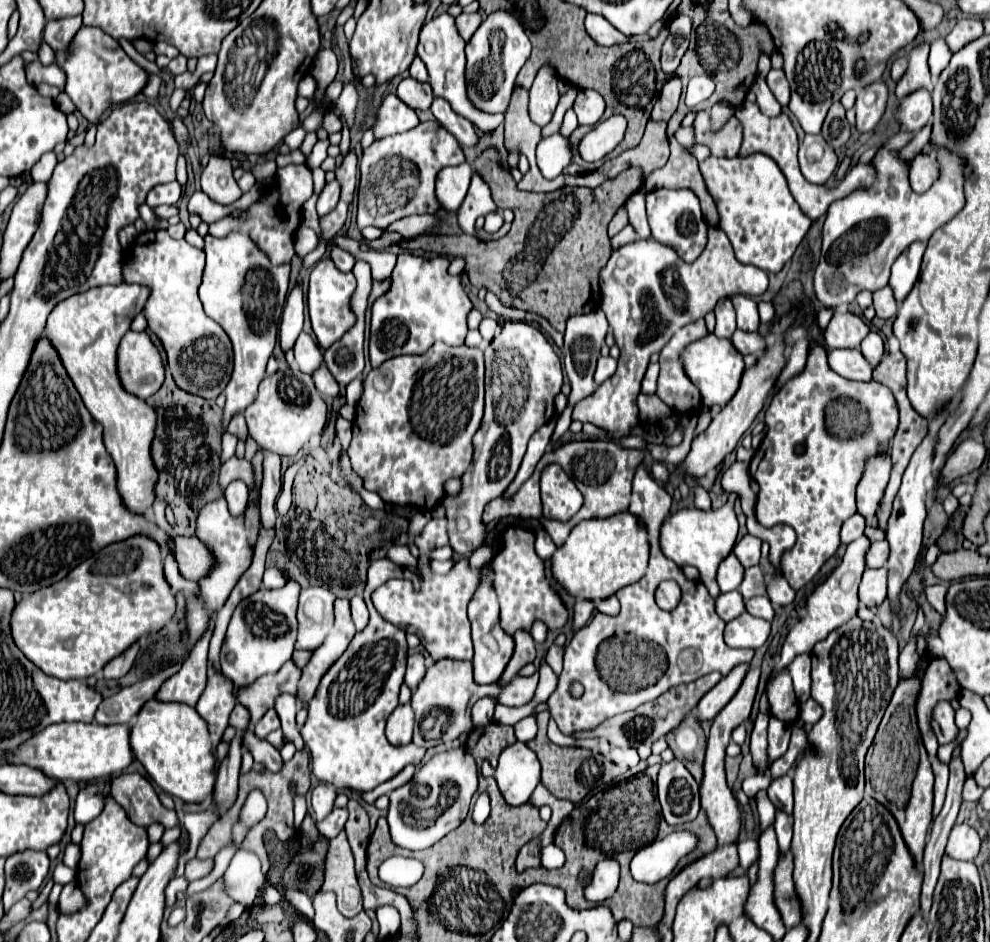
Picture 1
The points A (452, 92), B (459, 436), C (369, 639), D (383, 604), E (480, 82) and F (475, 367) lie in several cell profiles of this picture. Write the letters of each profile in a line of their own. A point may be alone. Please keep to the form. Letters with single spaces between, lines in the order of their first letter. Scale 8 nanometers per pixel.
A
B F
C
D
E

